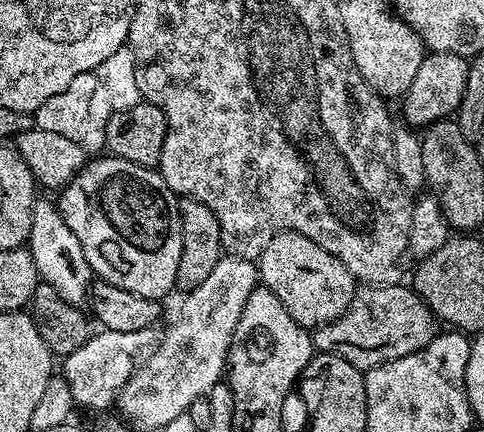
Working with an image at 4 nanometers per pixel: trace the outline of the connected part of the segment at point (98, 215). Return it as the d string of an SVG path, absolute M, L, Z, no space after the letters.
M114 156L94 157L68 186L63 187L57 205L65 224L73 228L73 236L81 240L85 260L91 265L91 273L96 279L125 288L125 292L156 300L163 300L167 293L175 290L177 264L181 260L179 198L169 184L165 184L158 169Z

